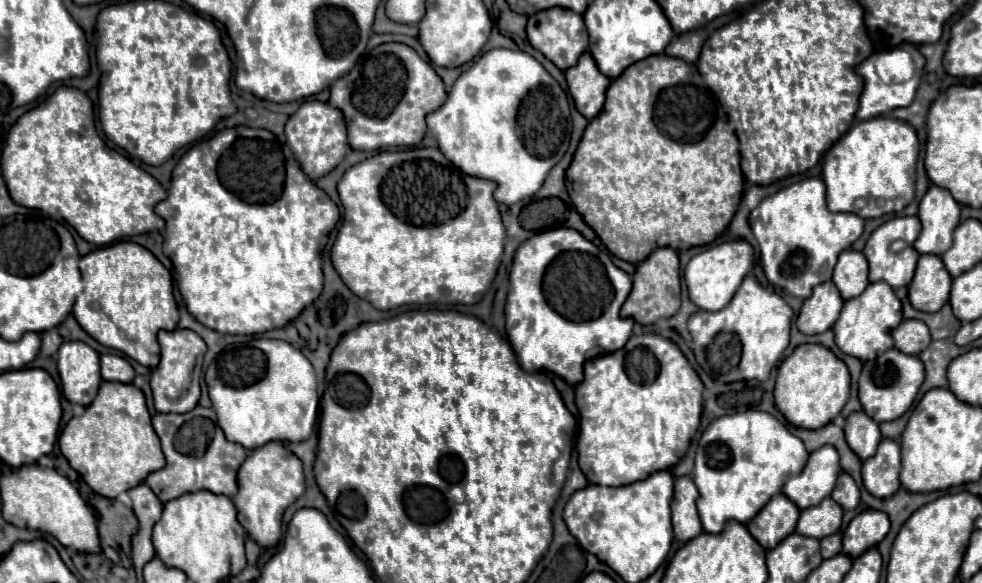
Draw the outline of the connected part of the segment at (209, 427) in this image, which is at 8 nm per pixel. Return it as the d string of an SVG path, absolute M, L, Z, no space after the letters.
M195 408L187 414L155 414L153 428L161 438L167 464L157 472L151 472L145 482L159 496L161 502L169 502L185 492L197 492L197 490L211 490L215 494L225 494L225 496L233 496L237 492L235 476L241 462L247 456L247 450L241 444L231 444L223 436L223 430L219 430L219 426L215 424L215 416L213 418L199 416L195 414Z

